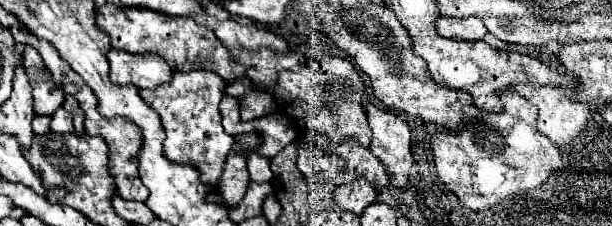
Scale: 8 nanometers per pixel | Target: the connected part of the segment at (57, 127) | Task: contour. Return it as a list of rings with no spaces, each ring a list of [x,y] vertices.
[[[58,108],[58,110],[52,114],[50,130],[51,132],[60,132],[60,134],[66,134],[66,132],[74,132],[72,114],[70,114],[70,112],[66,112],[64,108]]]

